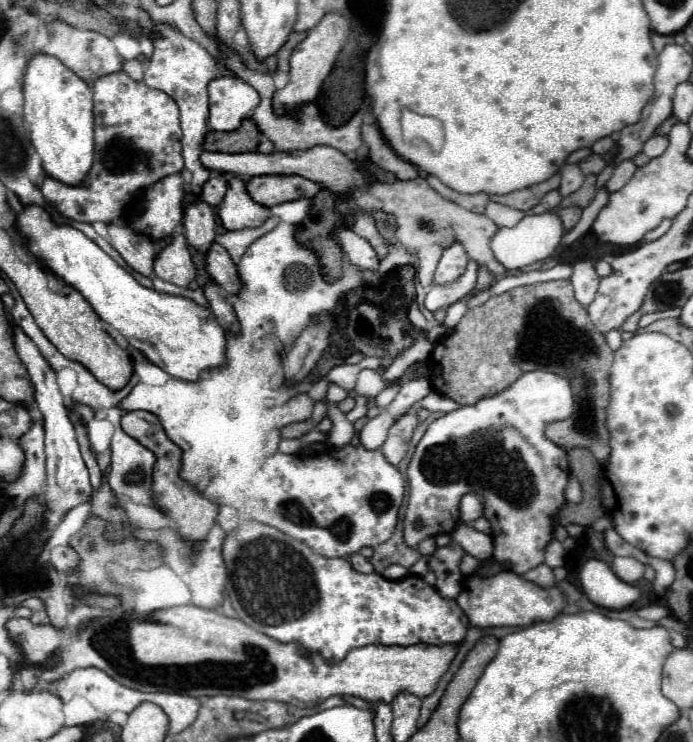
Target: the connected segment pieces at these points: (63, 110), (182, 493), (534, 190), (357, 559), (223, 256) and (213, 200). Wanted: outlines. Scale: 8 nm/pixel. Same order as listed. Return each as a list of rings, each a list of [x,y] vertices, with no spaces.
[[[37,55],[29,61],[23,79],[23,117],[33,147],[41,155],[49,177],[79,187],[93,165],[93,89],[71,73],[59,59]]]
[[[149,411],[123,413],[121,427],[123,427],[123,431],[127,435],[135,437],[139,443],[143,443],[147,449],[151,449],[157,455],[155,473],[153,473],[153,491],[155,491],[157,503],[163,509],[163,513],[177,521],[179,533],[185,539],[203,539],[203,537],[207,537],[209,529],[215,525],[215,519],[217,519],[217,513],[219,513],[219,505],[213,503],[211,499],[207,499],[203,493],[199,493],[199,489],[195,485],[191,485],[185,479],[181,479],[179,473],[181,473],[181,467],[183,467],[183,461],[181,461],[183,451],[181,451],[179,445],[175,445],[167,437],[159,417],[155,413],[149,413]]]
[[[555,173],[551,179],[539,183],[539,185],[531,185],[527,189],[521,189],[521,191],[515,191],[515,193],[507,193],[507,195],[491,195],[489,199],[491,201],[497,201],[497,203],[503,203],[503,205],[509,205],[513,209],[521,209],[521,211],[529,211],[531,207],[535,207],[545,193],[553,191],[559,187],[559,173]]]
[[[359,553],[349,555],[347,561],[349,561],[351,567],[353,567],[355,571],[359,571],[359,573],[371,573],[371,571],[373,571],[373,565],[371,565],[363,555],[359,555]]]
[[[213,243],[213,247],[207,253],[207,271],[211,275],[211,279],[227,293],[227,295],[235,295],[239,293],[239,289],[243,289],[237,265],[231,261],[229,253],[219,245]]]
[[[211,177],[211,179],[203,185],[203,191],[199,193],[199,197],[187,193],[185,203],[193,203],[195,199],[203,199],[207,205],[215,207],[215,205],[219,205],[219,201],[223,199],[223,193],[225,193],[225,181],[223,181],[223,179],[217,179],[217,177]]]

